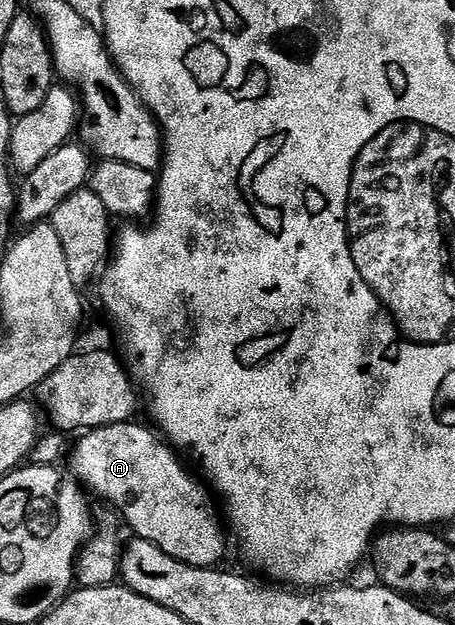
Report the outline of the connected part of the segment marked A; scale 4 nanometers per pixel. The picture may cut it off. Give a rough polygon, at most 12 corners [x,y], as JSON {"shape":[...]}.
{"shape":[[135,422],[74,440],[70,474],[134,538],[211,569],[212,492]]}

